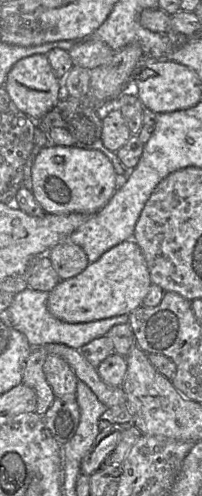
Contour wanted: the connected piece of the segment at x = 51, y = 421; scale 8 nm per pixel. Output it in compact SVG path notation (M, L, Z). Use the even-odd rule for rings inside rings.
M76 394L56 397L43 418L56 441L65 444L74 435L80 421Z

